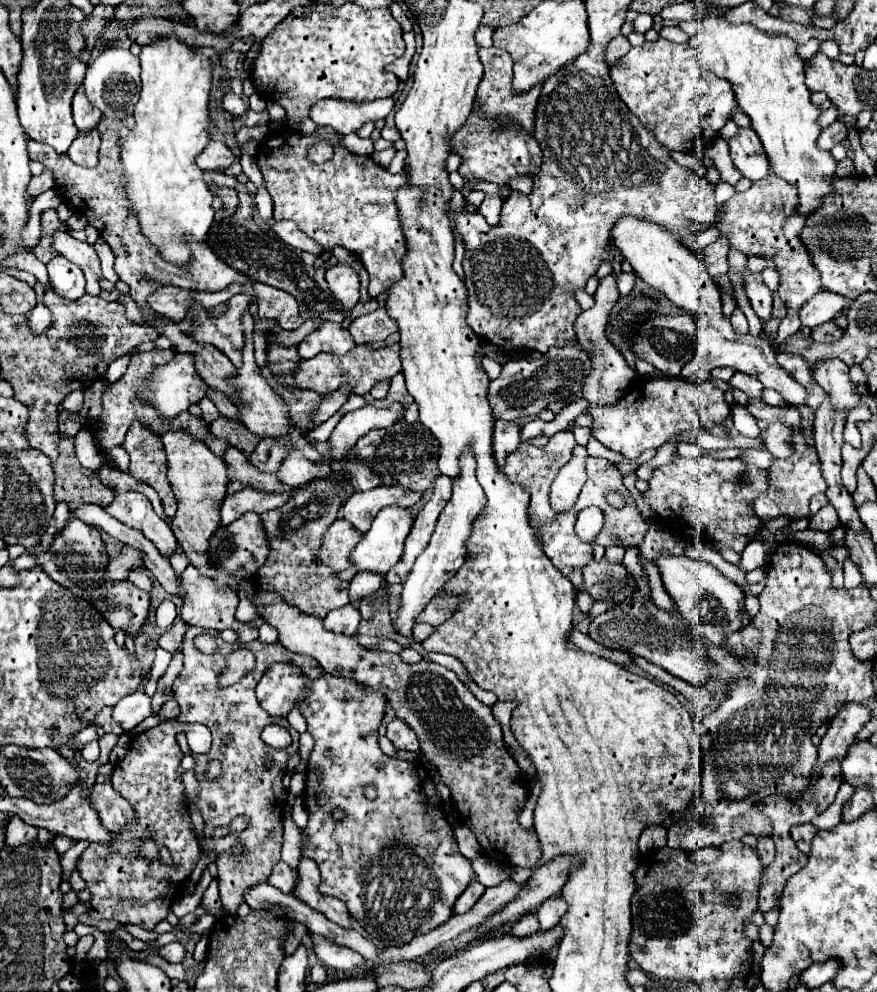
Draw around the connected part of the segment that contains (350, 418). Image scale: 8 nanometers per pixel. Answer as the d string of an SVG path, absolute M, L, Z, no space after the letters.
M393 402L389 408L375 408L375 406L367 404L359 410L345 414L329 438L331 452L335 458L323 458L321 462L333 464L335 460L343 458L343 454L347 450L351 450L355 446L357 438L367 434L367 430L391 426L391 422L397 422L399 418L403 418L403 406L397 402Z

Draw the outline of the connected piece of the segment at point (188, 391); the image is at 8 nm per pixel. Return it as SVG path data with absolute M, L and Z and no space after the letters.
M175 354L173 360L165 366L159 366L151 372L147 380L143 380L141 396L147 398L163 416L177 416L179 412L187 410L191 404L197 404L205 398L205 382L195 370L195 358L193 354Z

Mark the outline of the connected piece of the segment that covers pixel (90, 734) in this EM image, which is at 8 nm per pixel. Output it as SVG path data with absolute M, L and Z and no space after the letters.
M89 726L89 728L85 728L85 730L81 730L77 736L75 736L75 744L77 744L77 748L83 748L87 742L91 742L91 740L97 740L98 734L95 726Z

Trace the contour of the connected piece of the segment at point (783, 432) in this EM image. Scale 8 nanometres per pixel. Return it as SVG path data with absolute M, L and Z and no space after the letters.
M773 422L767 428L767 434L761 434L761 438L765 440L767 450L775 456L775 458L789 458L793 454L793 432L789 426L781 424L781 422Z

